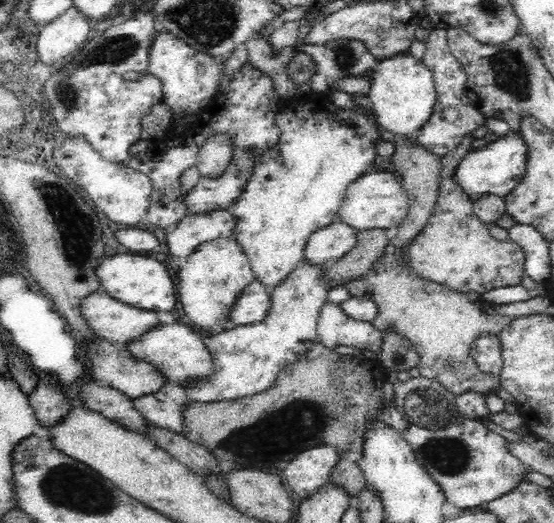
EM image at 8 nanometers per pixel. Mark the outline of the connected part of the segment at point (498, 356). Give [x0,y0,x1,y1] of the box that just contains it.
[469,332,503,378]

